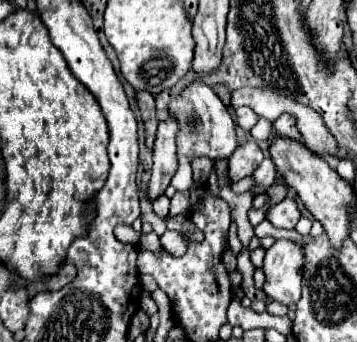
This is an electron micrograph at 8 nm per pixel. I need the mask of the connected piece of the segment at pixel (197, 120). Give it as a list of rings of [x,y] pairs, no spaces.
[[[194,81],[190,85],[184,87],[184,91],[170,101],[168,107],[178,123],[180,123],[180,133],[178,133],[178,159],[180,159],[180,167],[176,171],[176,175],[172,177],[171,185],[176,187],[176,191],[189,191],[194,185],[192,178],[191,161],[192,157],[208,157],[215,159],[230,159],[232,153],[238,147],[238,139],[236,139],[236,123],[228,111],[228,107],[222,103],[222,99],[202,81]]]

